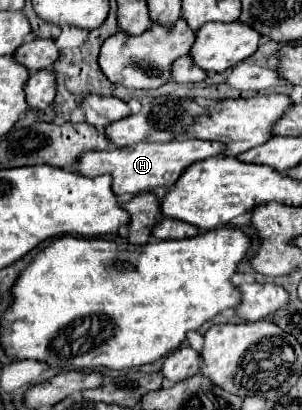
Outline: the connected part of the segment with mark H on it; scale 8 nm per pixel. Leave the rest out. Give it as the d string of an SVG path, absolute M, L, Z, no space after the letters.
M183 139L169 143L135 143L131 147L109 147L99 153L83 153L75 163L75 171L85 177L95 175L111 175L111 189L115 195L123 193L143 193L155 187L171 187L183 169L199 159L207 159L213 155L221 155L223 145L217 141L199 141L199 139Z

